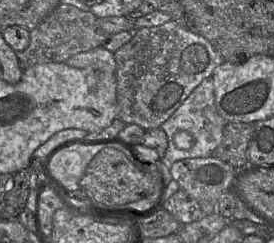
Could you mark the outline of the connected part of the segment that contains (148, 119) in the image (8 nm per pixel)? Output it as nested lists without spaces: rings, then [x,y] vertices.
[[[169,20],[166,23],[154,26],[134,29],[132,38],[122,47],[114,52],[116,62],[116,80],[117,80],[117,118],[125,124],[136,124],[143,129],[159,128],[183,103],[183,101],[191,94],[191,92],[205,79],[212,76],[213,71],[221,63],[224,62],[221,54],[213,47],[213,45],[203,36],[185,29],[174,20]]]

